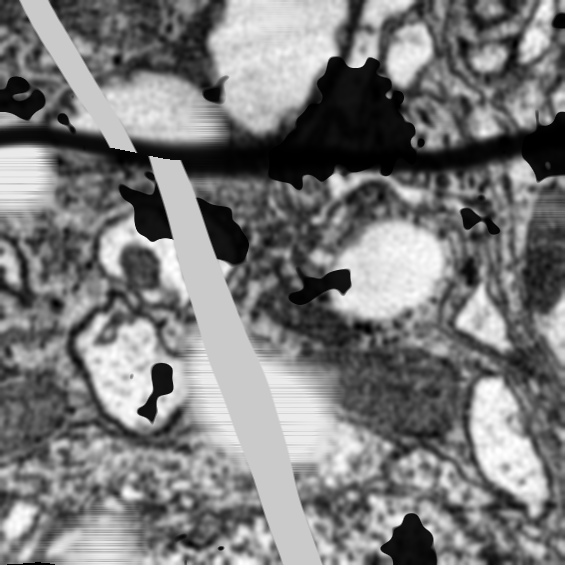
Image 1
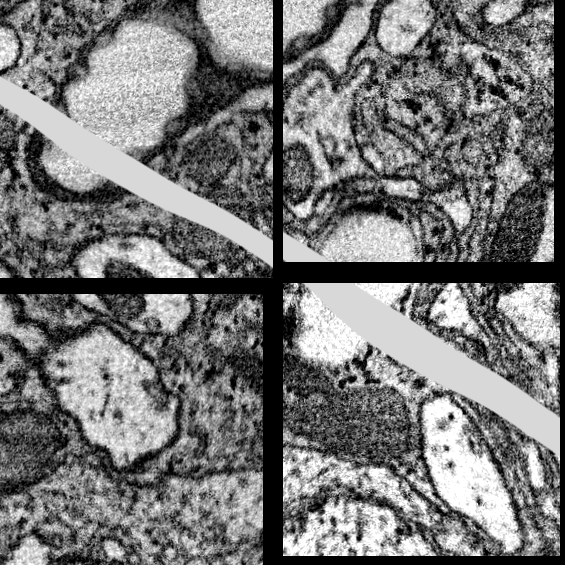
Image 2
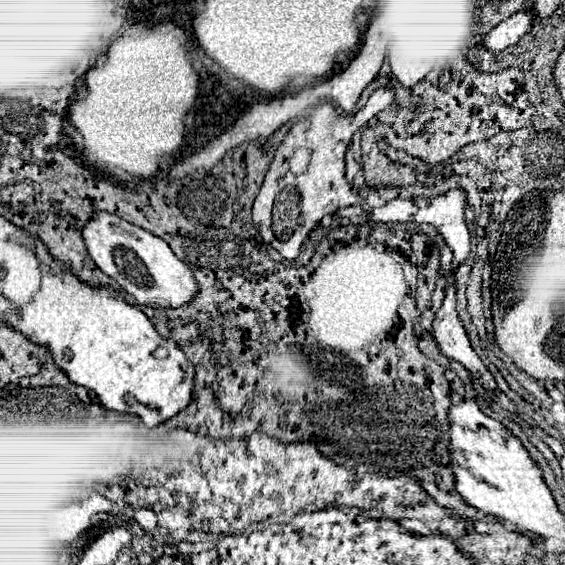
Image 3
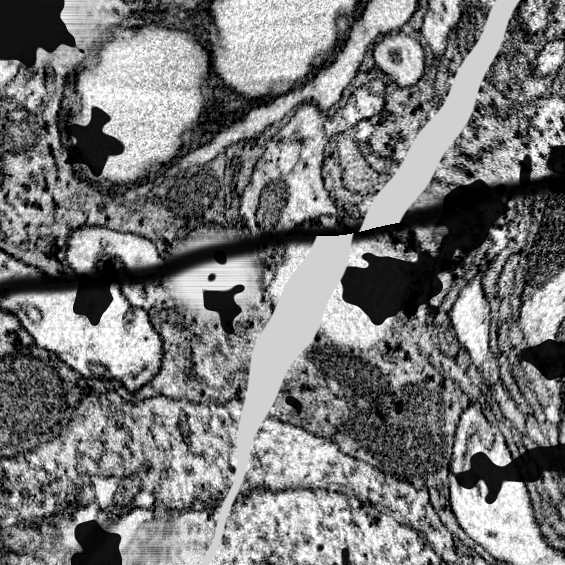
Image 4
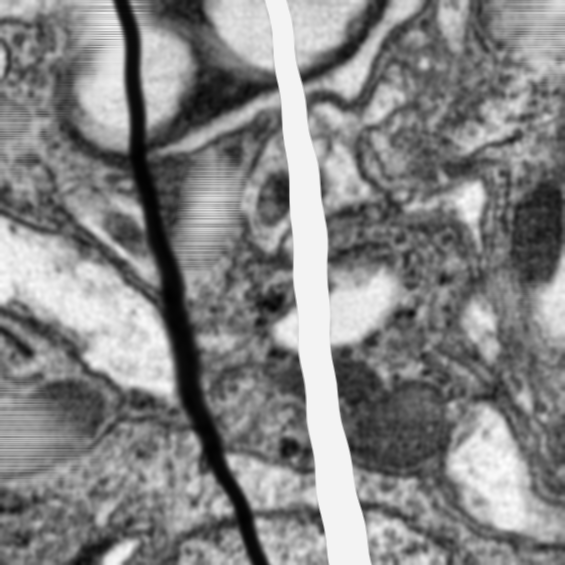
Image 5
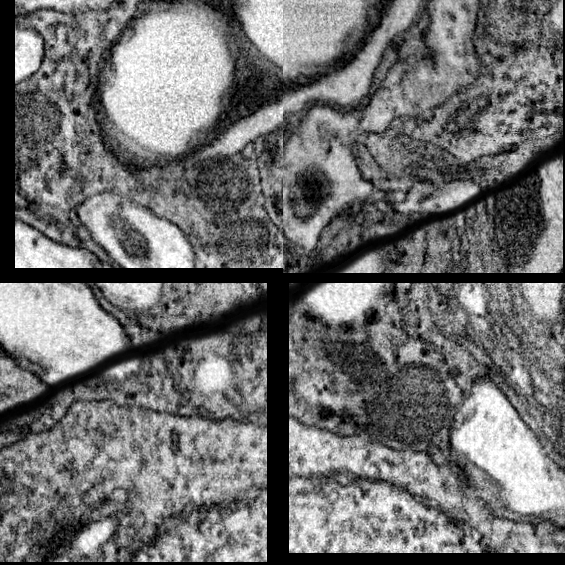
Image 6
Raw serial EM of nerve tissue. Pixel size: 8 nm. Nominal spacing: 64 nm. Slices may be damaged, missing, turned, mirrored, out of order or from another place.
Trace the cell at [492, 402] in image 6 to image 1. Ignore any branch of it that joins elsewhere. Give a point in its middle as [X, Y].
[505, 451]

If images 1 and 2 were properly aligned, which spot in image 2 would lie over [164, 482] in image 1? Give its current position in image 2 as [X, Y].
[151, 536]

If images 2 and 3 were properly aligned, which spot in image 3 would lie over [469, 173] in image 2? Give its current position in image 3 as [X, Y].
[464, 195]

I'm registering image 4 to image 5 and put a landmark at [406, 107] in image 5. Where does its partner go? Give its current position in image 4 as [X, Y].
[382, 116]

